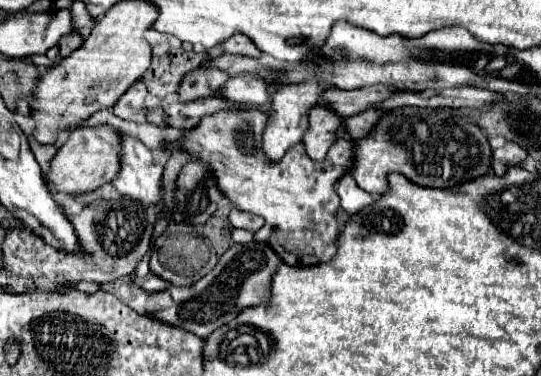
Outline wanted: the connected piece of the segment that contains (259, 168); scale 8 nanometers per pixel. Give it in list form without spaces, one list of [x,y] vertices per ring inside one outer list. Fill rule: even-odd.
[[[257,109],[219,111],[203,115],[197,127],[187,131],[175,147],[209,165],[219,191],[223,191],[223,195],[231,201],[231,207],[265,219],[265,225],[255,233],[255,239],[269,243],[283,263],[299,267],[329,261],[337,251],[335,239],[339,233],[335,221],[339,197],[333,183],[353,167],[351,141],[335,141],[327,157],[317,163],[311,163],[303,143],[299,142],[279,163],[269,163],[261,153],[261,135],[265,125],[267,115]],[[287,209],[295,211],[295,215],[287,213]]]

